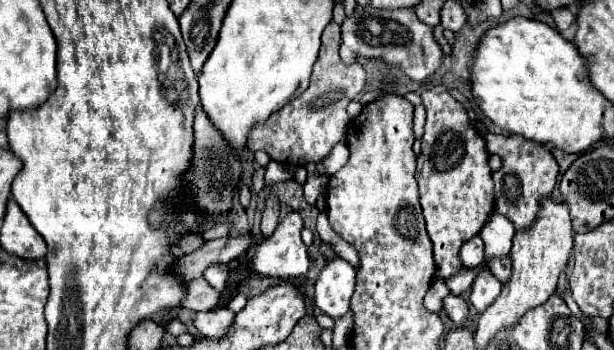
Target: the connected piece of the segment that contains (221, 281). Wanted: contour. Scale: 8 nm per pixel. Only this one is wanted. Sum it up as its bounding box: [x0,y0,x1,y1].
[203,264,229,292]

